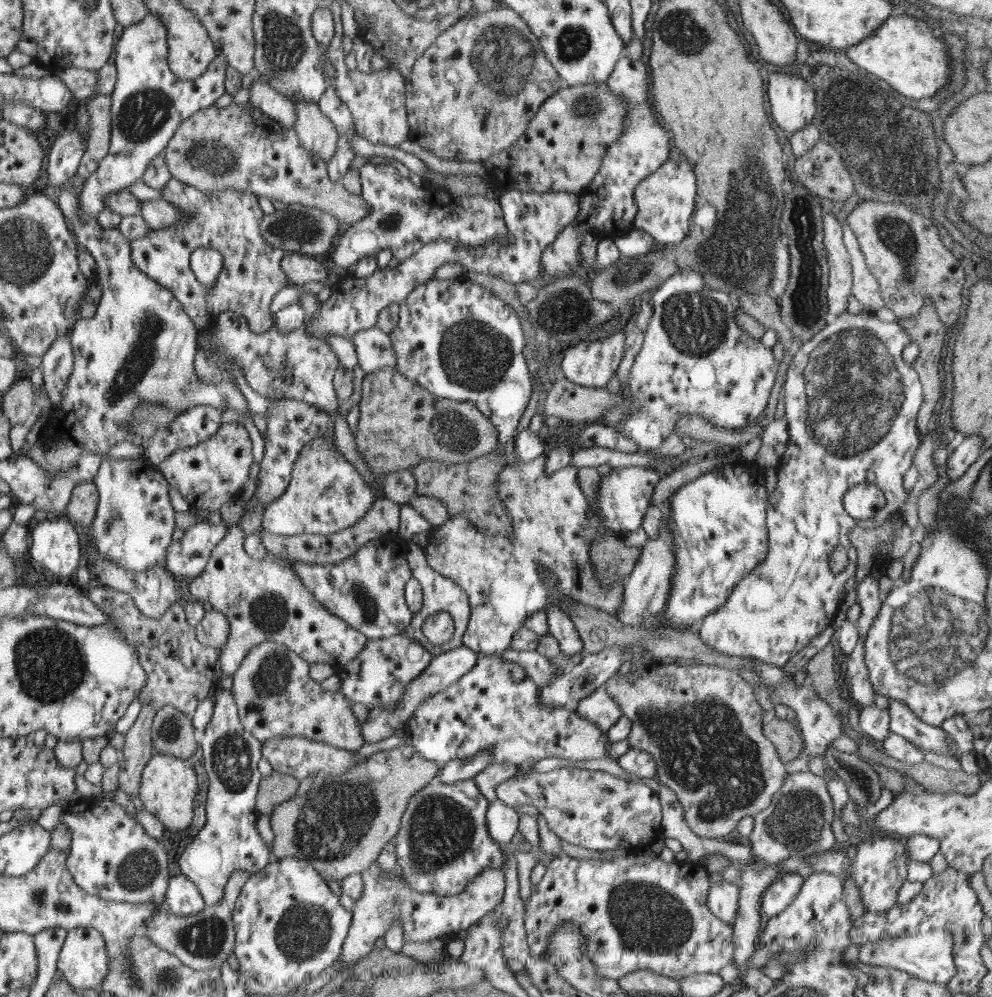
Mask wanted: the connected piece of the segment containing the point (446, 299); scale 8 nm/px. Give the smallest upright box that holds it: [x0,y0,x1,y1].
[390,276,532,467]

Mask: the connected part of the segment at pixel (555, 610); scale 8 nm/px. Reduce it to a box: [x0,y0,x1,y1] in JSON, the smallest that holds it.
[544,603,583,657]

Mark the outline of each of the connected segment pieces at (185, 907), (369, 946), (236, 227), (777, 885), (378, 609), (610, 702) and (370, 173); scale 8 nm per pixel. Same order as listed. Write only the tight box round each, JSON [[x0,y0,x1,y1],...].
[[167,876,206,917],[339,861,507,971],[131,177,287,334],[762,873,803,919],[294,538,414,639],[573,686,624,732],[330,163,508,268]]

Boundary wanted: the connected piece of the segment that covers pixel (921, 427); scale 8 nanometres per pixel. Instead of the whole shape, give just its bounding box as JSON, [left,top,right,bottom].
[898,302,949,436]

